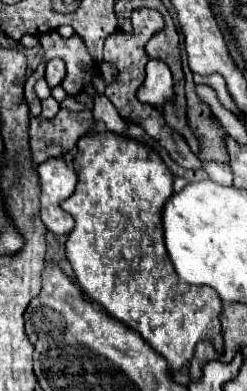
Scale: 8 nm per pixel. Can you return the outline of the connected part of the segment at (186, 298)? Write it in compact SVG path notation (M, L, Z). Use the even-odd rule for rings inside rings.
M112 132L86 134L78 140L78 152L74 158L74 172L78 176L76 192L62 202L62 210L76 218L76 226L66 242L66 256L74 268L80 288L98 302L110 316L140 332L140 336L168 360L168 372L180 372L194 354L194 346L200 340L208 340L218 354L224 352L224 340L220 330L222 302L218 294L208 286L194 286L182 282L172 268L172 262L164 248L162 236L162 206L172 196L172 174L164 166L162 158L148 146L118 136Z

